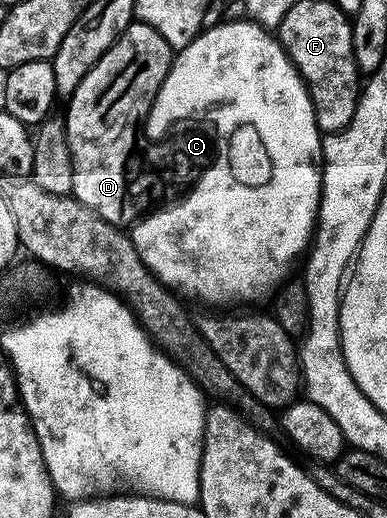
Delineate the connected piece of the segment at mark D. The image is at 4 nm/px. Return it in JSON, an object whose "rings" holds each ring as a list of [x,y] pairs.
{"rings":[[[133,20],[112,44],[110,51],[106,51],[106,55],[102,55],[102,59],[98,59],[98,63],[94,63],[90,71],[86,71],[82,83],[78,83],[72,96],[67,98],[68,146],[74,167],[71,196],[112,225],[131,226],[153,204],[154,185],[152,189],[151,179],[144,174],[146,153],[143,148],[140,150],[140,141],[142,145],[148,113],[152,110],[152,104],[166,75],[172,70],[173,60],[174,50],[166,43],[166,39],[162,39],[162,35],[158,35],[158,31],[154,31],[154,27],[150,27],[145,21]]]}

